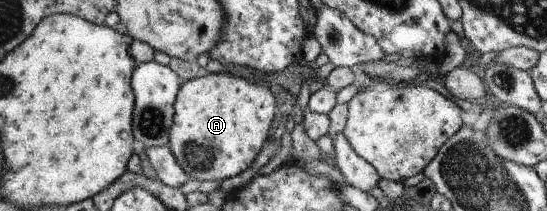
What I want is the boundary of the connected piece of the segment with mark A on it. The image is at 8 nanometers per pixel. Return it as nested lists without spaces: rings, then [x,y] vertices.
[[[209,73],[183,83],[167,146],[190,179],[224,181],[244,173],[269,136],[277,104],[271,90],[231,74]]]

